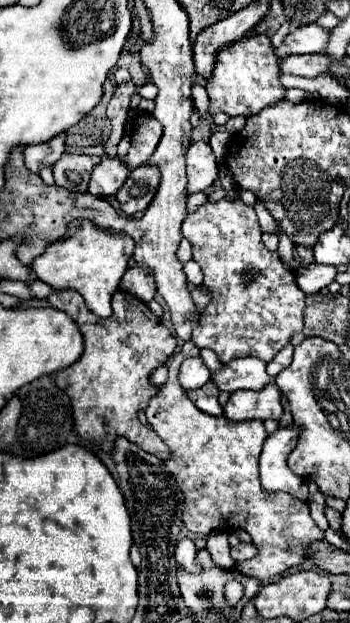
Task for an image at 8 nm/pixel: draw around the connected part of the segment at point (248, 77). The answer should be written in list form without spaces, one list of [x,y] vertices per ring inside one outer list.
[[[245,35],[239,41],[223,47],[215,55],[215,67],[205,83],[209,95],[209,113],[223,111],[227,115],[253,115],[263,107],[273,105],[285,97],[285,89],[279,81],[279,57],[273,53],[267,35]]]

